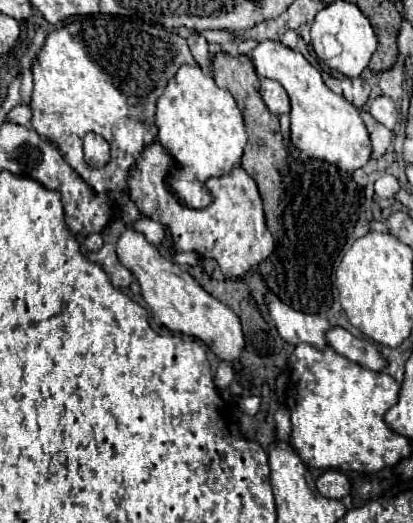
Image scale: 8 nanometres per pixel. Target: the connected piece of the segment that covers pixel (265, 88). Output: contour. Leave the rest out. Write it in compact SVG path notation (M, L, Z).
M260 78L260 94L268 106L268 110L276 116L290 112L290 98L284 88L270 78Z

